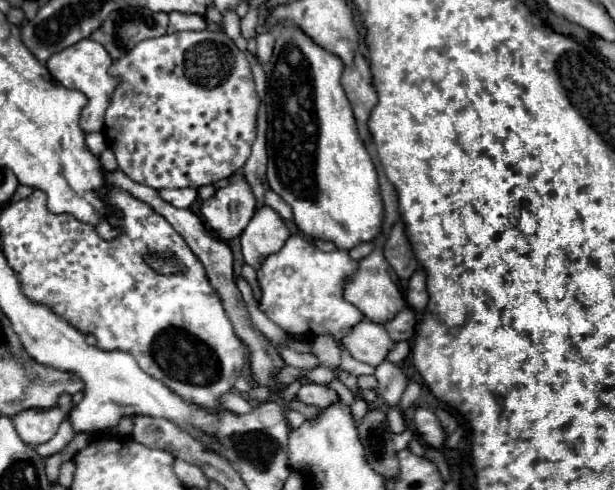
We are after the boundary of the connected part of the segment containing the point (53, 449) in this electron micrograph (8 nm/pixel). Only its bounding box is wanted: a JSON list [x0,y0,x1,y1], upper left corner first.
[35,420,75,458]

